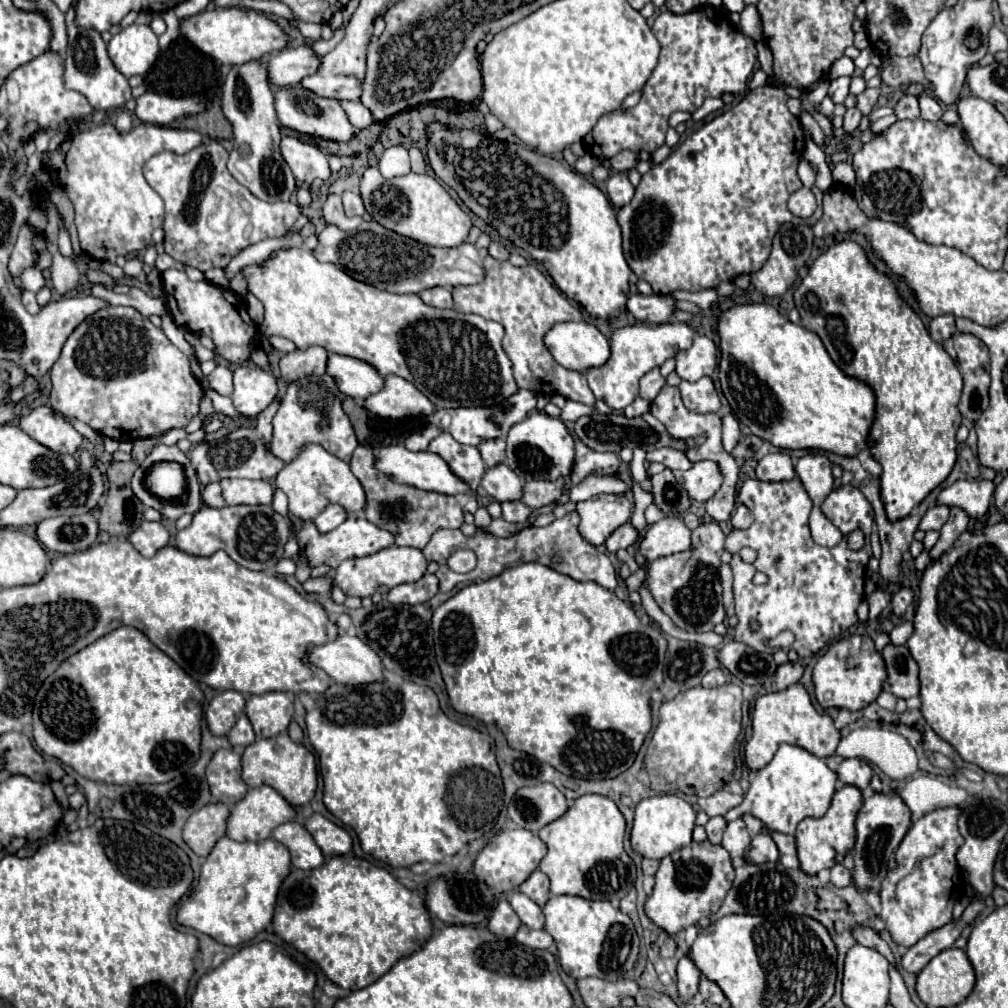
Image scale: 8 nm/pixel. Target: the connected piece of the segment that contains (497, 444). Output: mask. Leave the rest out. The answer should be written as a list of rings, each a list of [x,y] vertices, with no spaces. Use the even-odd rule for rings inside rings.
[[[500,438],[500,440],[486,440],[484,444],[478,446],[480,454],[482,454],[482,460],[488,468],[494,468],[498,464],[504,462],[504,456],[506,456],[506,442]]]

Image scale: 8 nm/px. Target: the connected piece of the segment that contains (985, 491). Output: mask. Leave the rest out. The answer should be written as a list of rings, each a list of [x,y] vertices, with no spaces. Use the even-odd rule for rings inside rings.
[[[982,478],[958,480],[944,488],[938,496],[938,504],[964,508],[972,518],[982,518],[990,506],[994,494],[994,482]]]

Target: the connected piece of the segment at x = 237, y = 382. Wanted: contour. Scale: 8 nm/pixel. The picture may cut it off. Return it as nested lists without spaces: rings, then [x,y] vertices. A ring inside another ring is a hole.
[[[242,364],[234,370],[232,402],[244,416],[260,414],[278,394],[276,378],[270,370],[262,370],[254,364]]]

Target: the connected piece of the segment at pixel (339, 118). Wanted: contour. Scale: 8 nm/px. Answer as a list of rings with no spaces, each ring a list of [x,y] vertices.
[[[300,84],[276,90],[276,94],[274,94],[274,106],[276,106],[276,114],[278,114],[280,124],[288,126],[288,128],[292,128],[296,132],[310,134],[310,136],[320,136],[320,138],[336,140],[336,142],[350,140],[356,134],[356,130],[348,122],[342,106],[336,100],[316,96],[314,92],[302,88]]]

